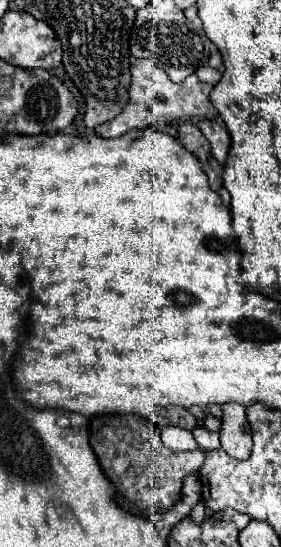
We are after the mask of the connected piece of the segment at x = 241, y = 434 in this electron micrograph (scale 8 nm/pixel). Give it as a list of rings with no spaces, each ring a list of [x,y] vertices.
[[[228,405],[222,407],[222,411],[222,449],[236,459],[248,459],[252,453],[252,431],[248,429],[250,425],[246,419],[246,409],[240,405]]]

